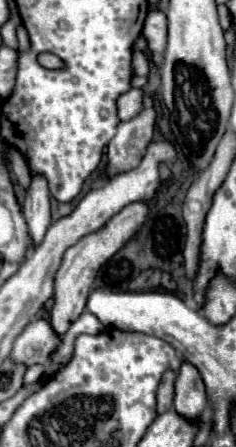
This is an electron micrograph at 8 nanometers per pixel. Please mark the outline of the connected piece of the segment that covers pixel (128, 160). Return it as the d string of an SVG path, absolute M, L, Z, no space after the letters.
M145 96L145 108L139 116L129 122L121 122L117 126L117 136L107 146L107 176L113 172L125 172L125 168L133 168L137 160L145 154L147 144L153 140L155 130L155 108L153 100Z

